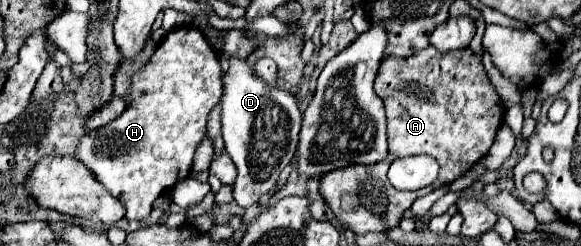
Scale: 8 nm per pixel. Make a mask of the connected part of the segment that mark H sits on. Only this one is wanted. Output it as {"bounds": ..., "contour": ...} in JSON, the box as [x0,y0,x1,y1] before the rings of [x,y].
{"bounds":[74,25,222,221],"contour":[[[194,25],[170,31],[158,45],[152,59],[130,79],[130,101],[120,117],[108,125],[80,137],[74,159],[86,165],[98,183],[102,183],[126,207],[126,219],[142,221],[152,211],[152,201],[190,175],[194,149],[206,135],[206,117],[222,97],[222,77],[218,53]]]}

